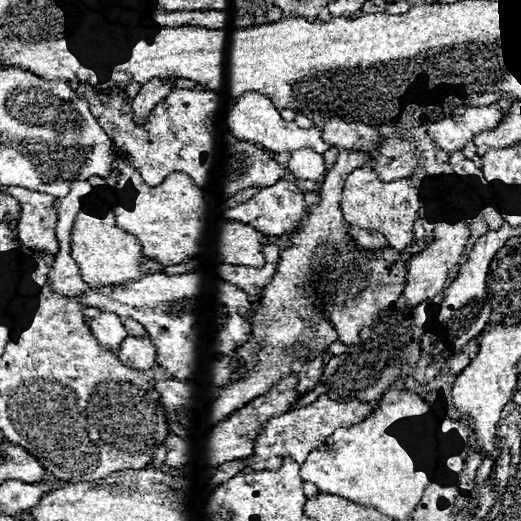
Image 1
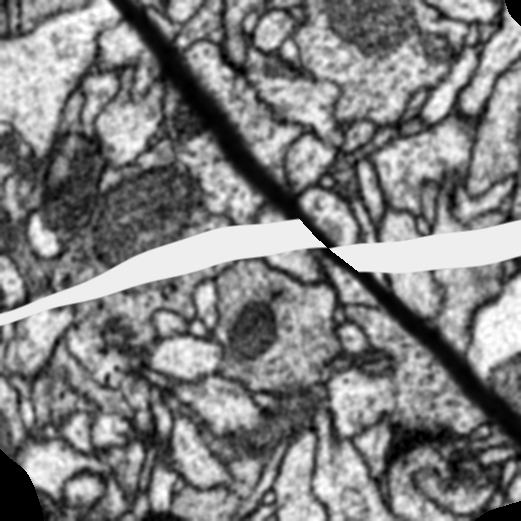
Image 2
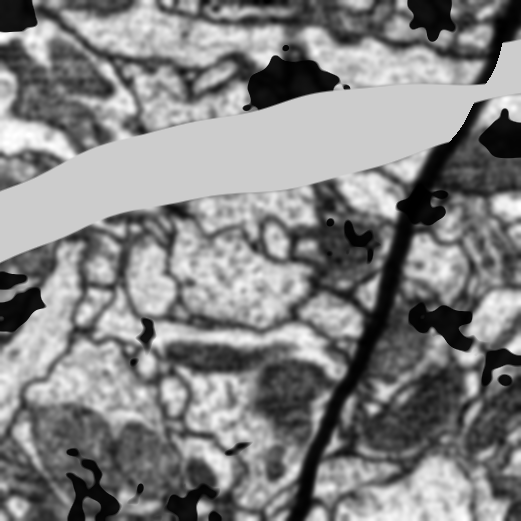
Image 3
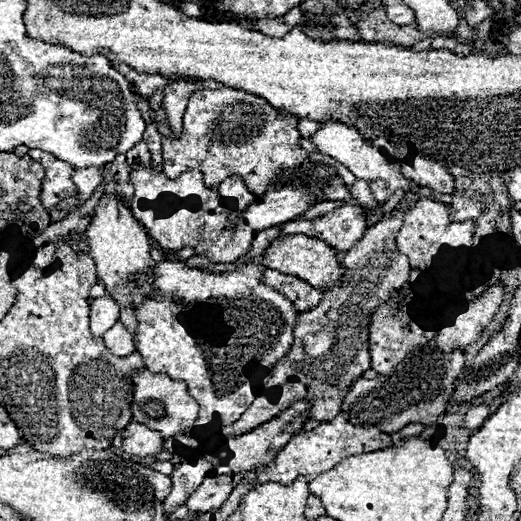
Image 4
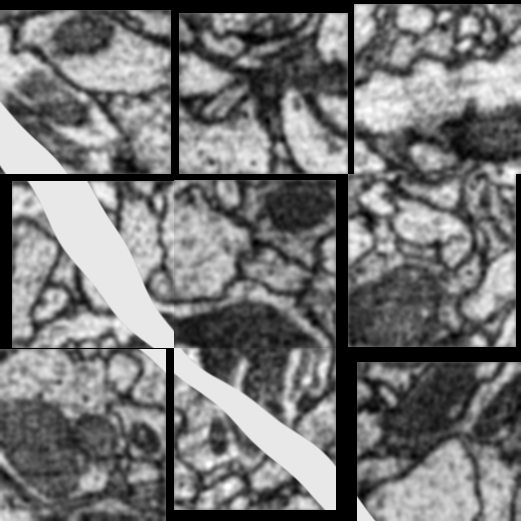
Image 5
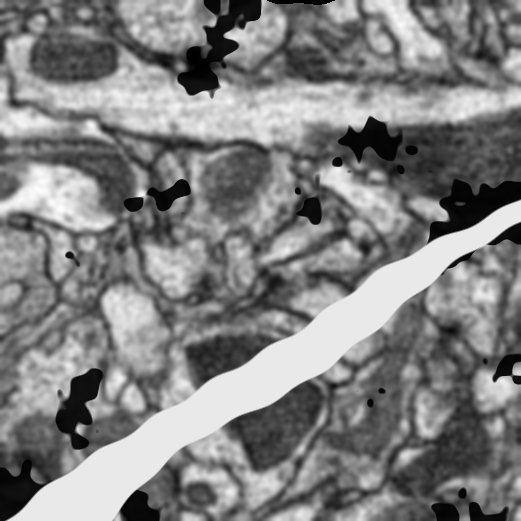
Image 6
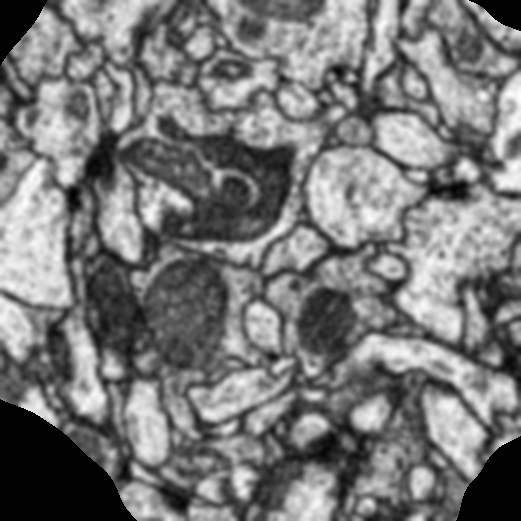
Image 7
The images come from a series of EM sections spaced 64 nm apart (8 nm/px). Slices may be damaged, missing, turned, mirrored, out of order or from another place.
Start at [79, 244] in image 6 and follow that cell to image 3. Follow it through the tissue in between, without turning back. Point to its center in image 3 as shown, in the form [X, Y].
[284, 398]

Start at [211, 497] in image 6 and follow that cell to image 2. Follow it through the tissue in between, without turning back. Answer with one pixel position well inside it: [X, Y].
[297, 97]

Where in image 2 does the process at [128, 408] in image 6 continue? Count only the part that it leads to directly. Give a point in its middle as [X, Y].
[307, 160]

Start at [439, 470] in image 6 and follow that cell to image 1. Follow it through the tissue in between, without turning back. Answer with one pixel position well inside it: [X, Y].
[394, 341]

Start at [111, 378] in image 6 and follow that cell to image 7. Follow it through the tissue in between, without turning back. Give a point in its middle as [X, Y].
[344, 95]

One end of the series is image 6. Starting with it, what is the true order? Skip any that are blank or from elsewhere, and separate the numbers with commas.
6, 4, 1, 3, 5, 7, 2

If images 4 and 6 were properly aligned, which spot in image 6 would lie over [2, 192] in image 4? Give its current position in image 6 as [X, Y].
[11, 270]

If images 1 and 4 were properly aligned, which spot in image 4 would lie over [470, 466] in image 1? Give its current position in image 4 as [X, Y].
[474, 513]

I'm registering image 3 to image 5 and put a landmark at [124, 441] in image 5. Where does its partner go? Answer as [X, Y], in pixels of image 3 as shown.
[174, 469]

